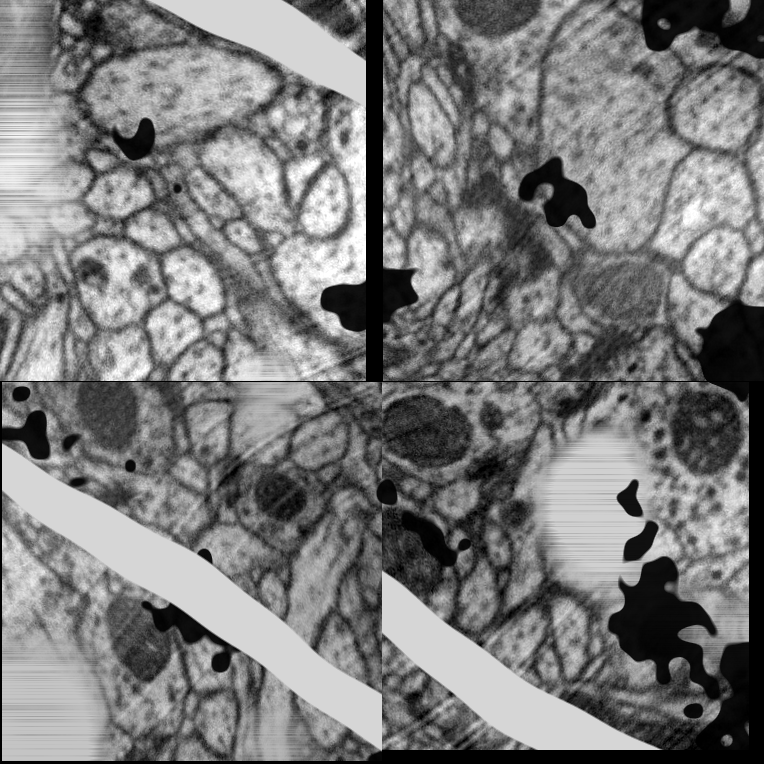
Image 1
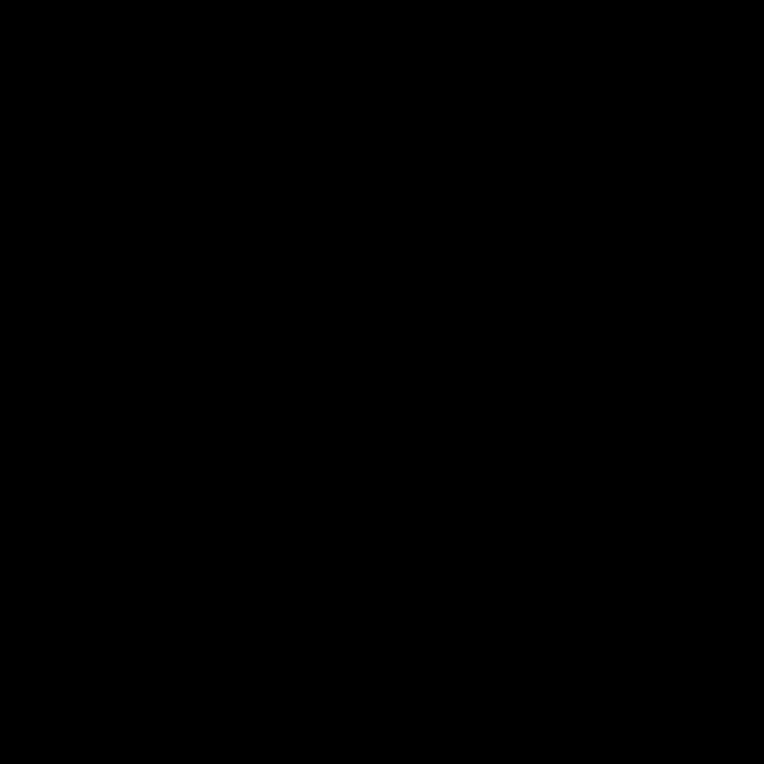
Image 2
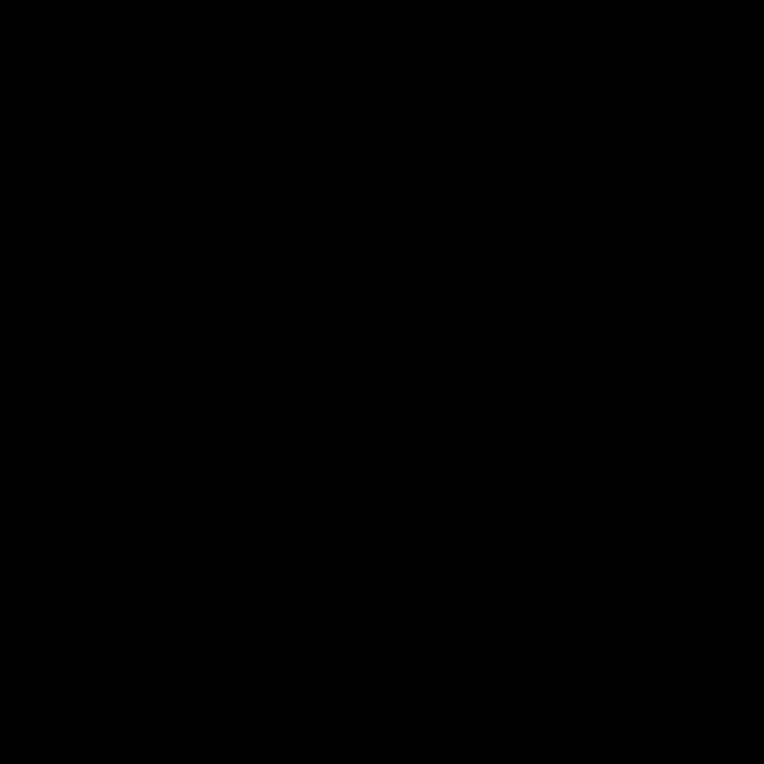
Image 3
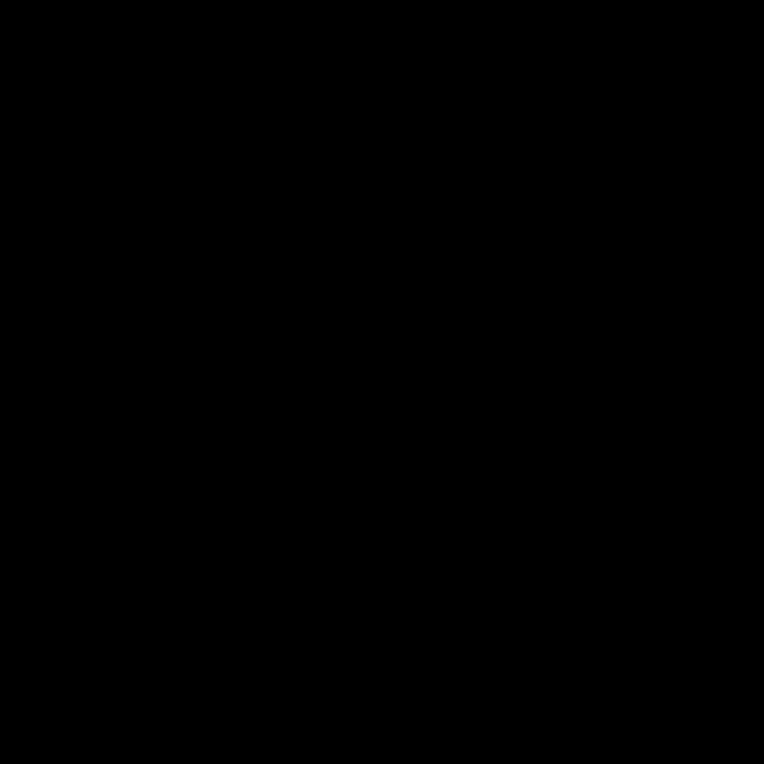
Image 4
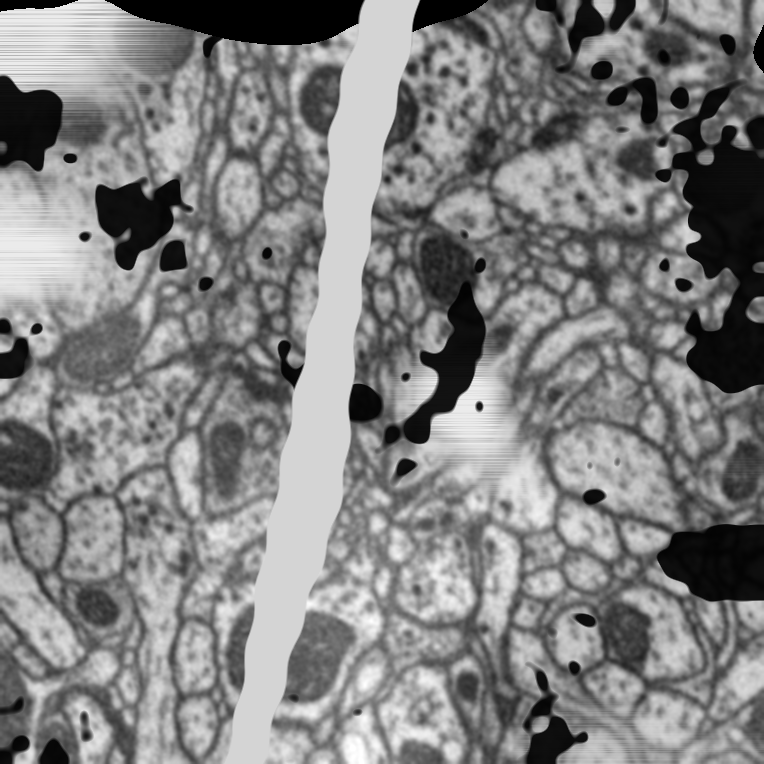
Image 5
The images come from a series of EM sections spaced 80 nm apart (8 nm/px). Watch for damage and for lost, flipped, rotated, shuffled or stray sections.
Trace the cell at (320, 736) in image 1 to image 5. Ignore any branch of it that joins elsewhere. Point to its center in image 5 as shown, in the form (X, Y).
(96, 735)

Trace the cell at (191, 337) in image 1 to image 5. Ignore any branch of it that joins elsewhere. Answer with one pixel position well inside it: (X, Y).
(615, 688)

